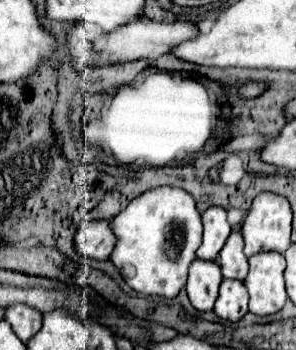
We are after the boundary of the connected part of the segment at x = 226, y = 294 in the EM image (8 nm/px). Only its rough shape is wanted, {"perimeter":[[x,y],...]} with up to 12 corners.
{"perimeter":[[223,280],[215,312],[223,320],[247,314],[247,290],[241,280]]}

